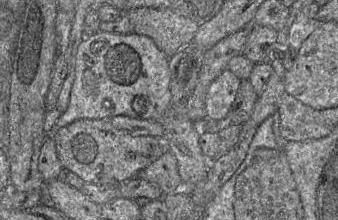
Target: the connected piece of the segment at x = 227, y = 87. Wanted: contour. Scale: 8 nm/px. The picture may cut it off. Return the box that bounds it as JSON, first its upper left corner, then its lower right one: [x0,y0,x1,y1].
[206,69,241,121]

